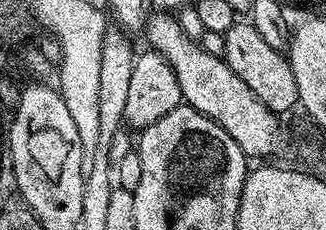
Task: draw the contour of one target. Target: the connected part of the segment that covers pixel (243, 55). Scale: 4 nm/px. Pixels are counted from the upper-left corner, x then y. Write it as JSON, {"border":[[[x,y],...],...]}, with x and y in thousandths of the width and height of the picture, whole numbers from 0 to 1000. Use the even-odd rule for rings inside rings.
{"border":[[[718,91],[712,122],[684,157],[690,222],[684,248],[690,274],[794,417],[794,435],[840,496],[871,500],[871,478],[887,478],[896,461],[914,457],[917,378],[905,370],[905,313],[893,313],[893,278],[883,248],[865,222],[834,217],[825,196],[788,152],[788,126],[761,91]]]}

